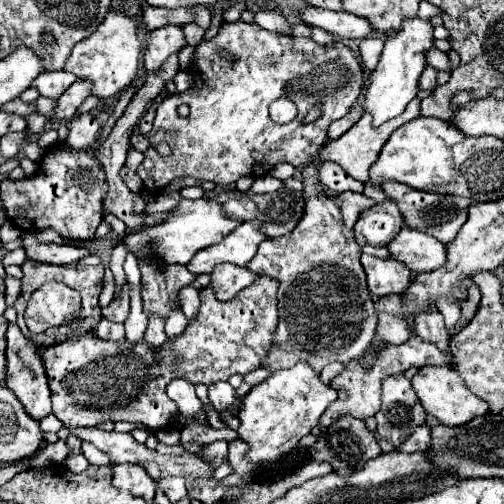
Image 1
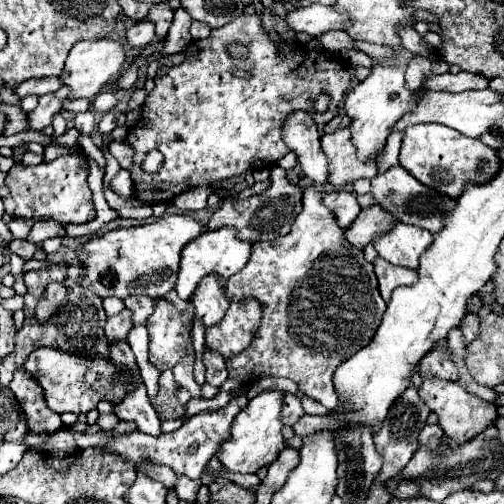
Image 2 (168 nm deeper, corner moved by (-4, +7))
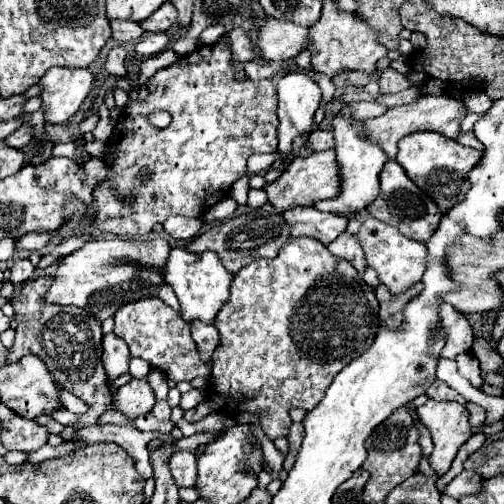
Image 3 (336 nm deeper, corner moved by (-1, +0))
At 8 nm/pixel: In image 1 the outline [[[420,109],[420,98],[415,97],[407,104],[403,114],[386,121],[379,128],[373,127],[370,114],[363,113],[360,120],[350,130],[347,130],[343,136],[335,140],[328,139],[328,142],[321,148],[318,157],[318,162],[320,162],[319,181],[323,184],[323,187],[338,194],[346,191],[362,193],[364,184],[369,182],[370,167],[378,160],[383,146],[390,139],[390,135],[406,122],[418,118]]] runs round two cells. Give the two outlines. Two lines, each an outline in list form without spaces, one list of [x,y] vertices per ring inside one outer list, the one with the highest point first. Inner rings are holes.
[[[415,97],[411,102],[407,104],[406,110],[400,116],[392,118],[386,121],[385,124],[381,124],[379,128],[374,128],[372,125],[372,118],[370,114],[363,113],[360,120],[347,130],[343,136],[336,138],[335,140],[328,139],[328,142],[324,144],[319,152],[318,162],[335,162],[343,170],[346,170],[352,178],[359,180],[359,182],[368,183],[369,182],[369,171],[370,167],[376,163],[379,158],[379,154],[387,141],[390,139],[390,135],[400,126],[406,124],[406,122],[411,122],[420,116],[421,101],[420,98]]]
[[[325,162],[319,165],[319,181],[325,189],[332,190],[333,193],[342,193],[346,191],[362,193],[363,182],[352,178],[346,170],[335,162]]]

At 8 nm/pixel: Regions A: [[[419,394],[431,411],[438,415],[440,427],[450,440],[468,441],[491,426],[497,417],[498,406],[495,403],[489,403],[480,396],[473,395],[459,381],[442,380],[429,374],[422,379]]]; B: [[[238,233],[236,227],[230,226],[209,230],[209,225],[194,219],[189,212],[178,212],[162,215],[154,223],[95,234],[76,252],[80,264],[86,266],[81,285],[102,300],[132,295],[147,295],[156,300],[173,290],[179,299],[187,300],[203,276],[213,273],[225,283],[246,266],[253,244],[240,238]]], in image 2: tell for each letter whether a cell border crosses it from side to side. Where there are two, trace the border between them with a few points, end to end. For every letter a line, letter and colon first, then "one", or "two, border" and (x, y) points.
A: one
B: two, border (209, 231), (196, 236), (181, 251), (177, 278), (174, 285), (175, 289)

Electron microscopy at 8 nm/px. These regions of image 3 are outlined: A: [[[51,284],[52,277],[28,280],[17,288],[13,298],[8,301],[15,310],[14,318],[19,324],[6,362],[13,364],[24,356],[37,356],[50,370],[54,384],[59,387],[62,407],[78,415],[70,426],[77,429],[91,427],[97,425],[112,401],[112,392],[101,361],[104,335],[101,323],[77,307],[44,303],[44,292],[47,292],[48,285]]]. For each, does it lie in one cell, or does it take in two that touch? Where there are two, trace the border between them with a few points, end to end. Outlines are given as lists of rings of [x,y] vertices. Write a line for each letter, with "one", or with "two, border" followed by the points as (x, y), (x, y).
A: two, border (59, 387), (76, 395), (86, 405), (87, 408), (78, 415)

